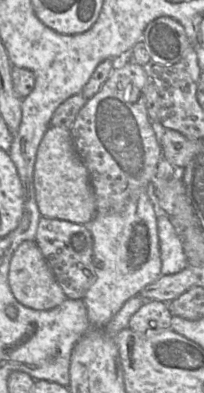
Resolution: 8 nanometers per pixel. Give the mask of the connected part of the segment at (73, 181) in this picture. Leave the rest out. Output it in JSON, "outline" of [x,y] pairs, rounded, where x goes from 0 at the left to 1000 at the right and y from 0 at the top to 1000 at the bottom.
{"outline":[[[245,321],[186,374],[167,422],[176,511],[206,550],[426,573],[475,542],[466,491],[426,425],[382,397],[343,328]]]}

